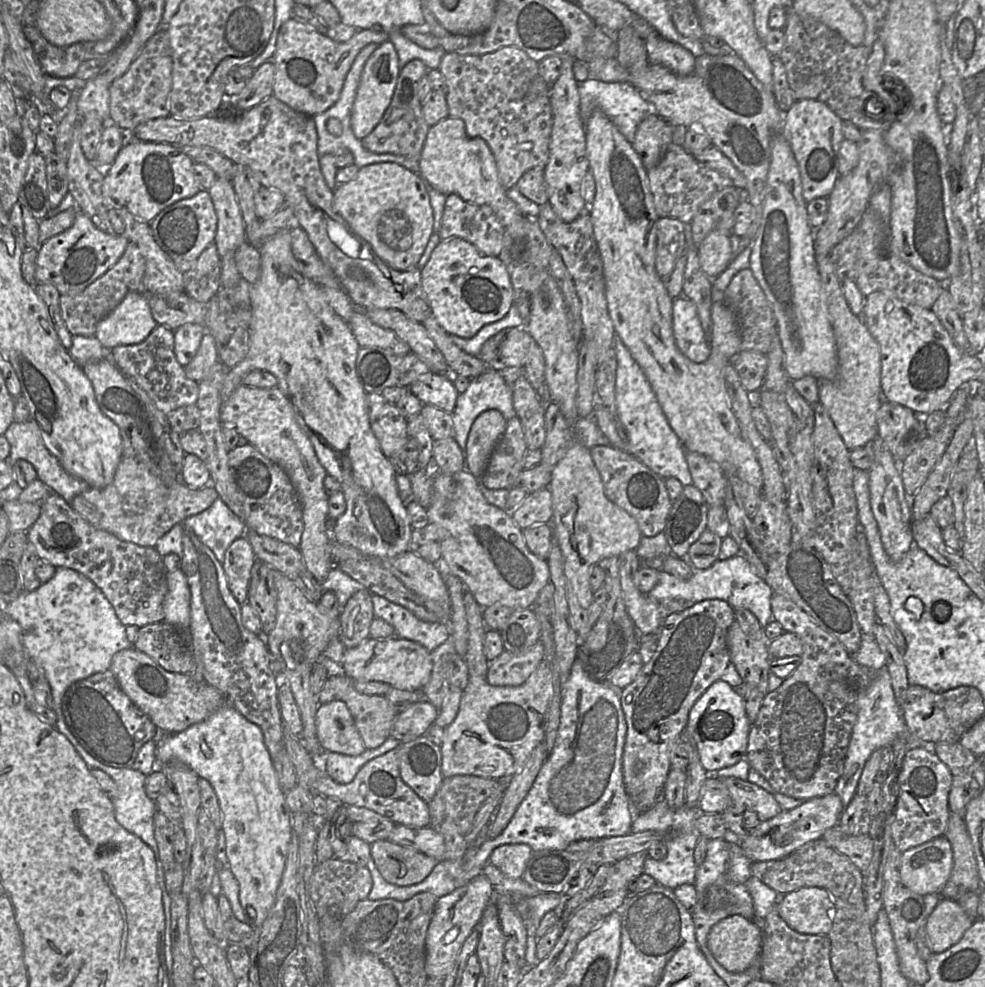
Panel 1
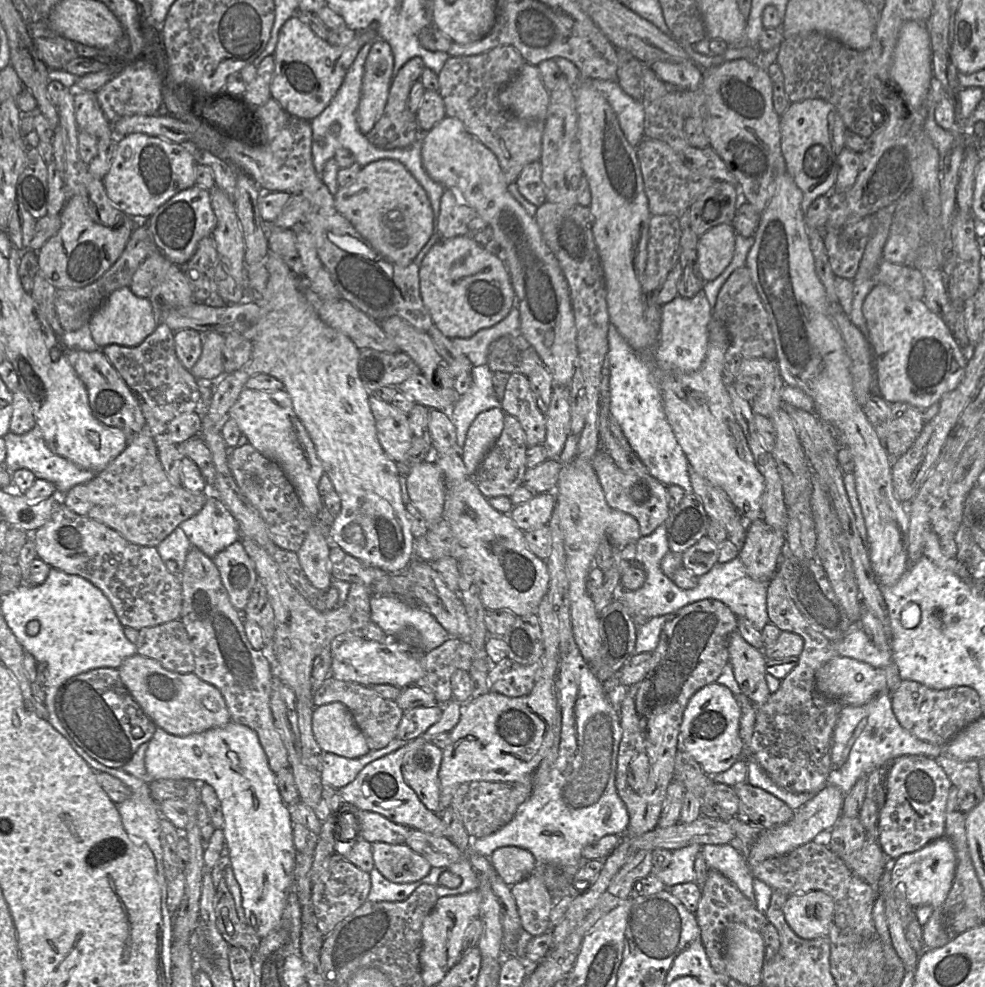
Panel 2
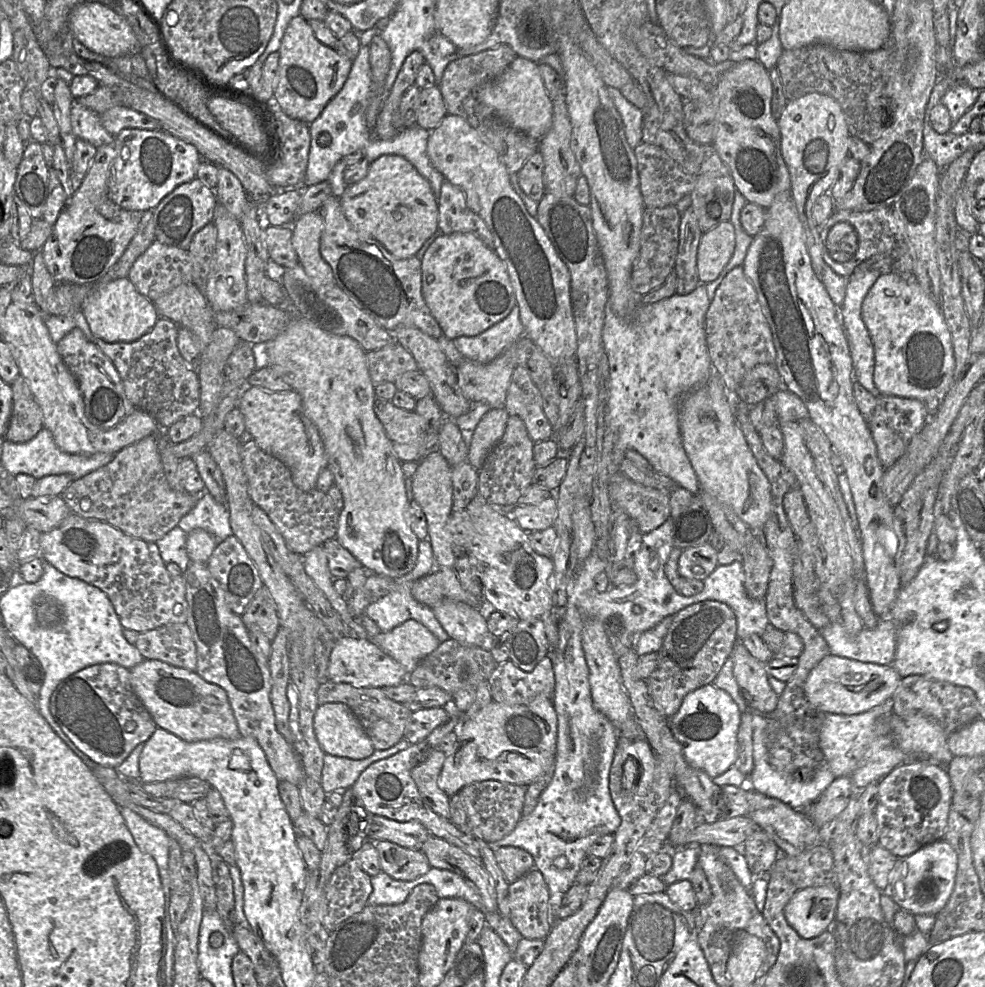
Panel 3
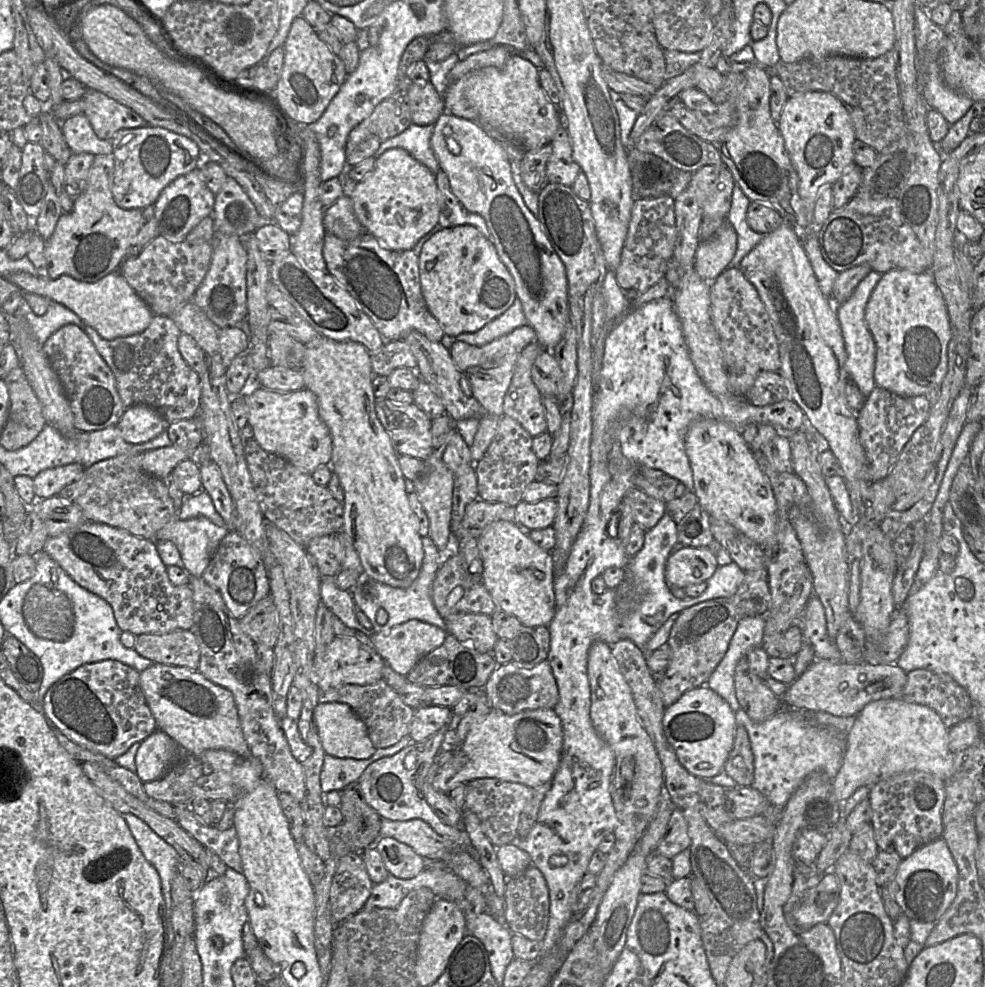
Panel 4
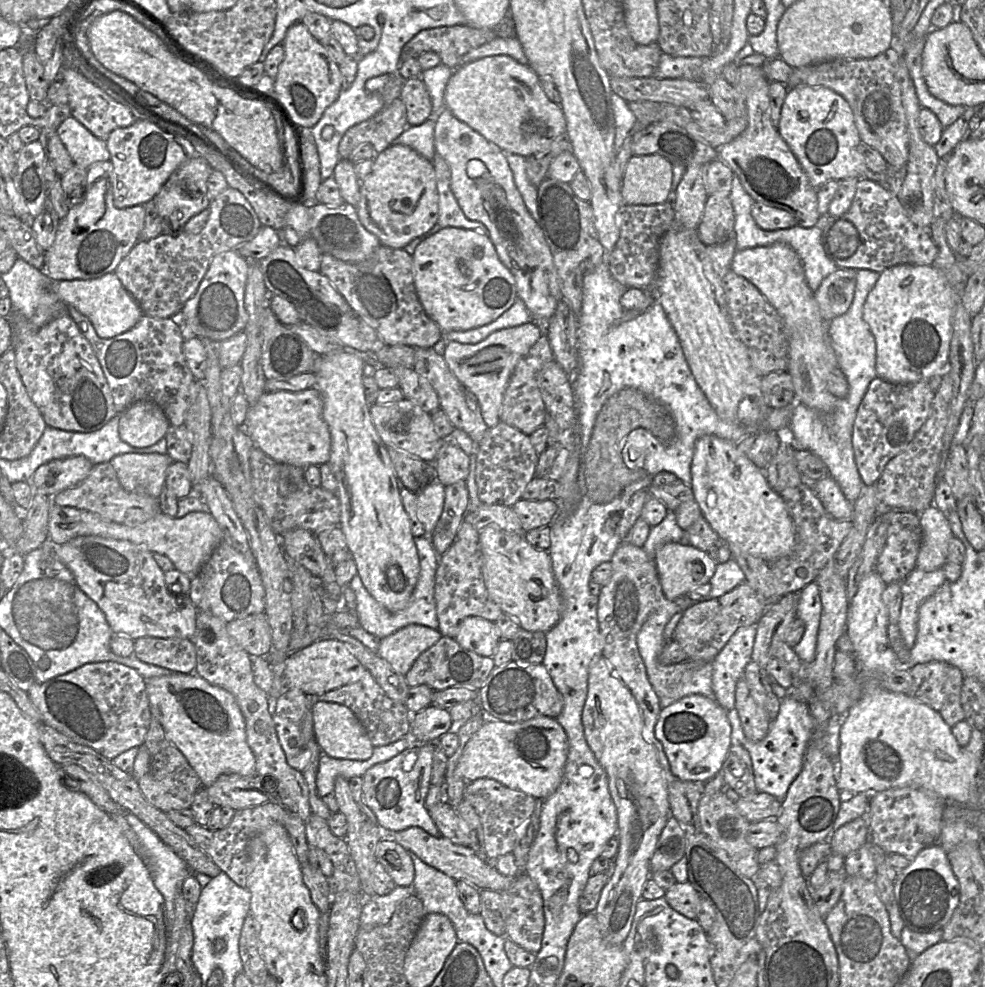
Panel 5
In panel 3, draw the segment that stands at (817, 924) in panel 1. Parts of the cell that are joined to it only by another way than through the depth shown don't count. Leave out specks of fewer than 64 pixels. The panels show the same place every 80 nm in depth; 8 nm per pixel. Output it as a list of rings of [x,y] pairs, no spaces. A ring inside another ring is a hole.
[[[835,885],[804,888],[787,903],[784,915],[802,938],[815,938],[834,924],[838,899],[839,889]]]

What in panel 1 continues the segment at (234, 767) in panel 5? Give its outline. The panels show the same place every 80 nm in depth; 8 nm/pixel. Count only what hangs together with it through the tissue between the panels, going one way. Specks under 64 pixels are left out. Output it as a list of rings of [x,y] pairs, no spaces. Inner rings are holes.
[[[134,647],[117,652],[112,658],[110,671],[123,693],[148,716],[160,733],[182,732],[204,721],[226,704],[216,687],[203,680],[196,680],[192,674],[169,672]]]

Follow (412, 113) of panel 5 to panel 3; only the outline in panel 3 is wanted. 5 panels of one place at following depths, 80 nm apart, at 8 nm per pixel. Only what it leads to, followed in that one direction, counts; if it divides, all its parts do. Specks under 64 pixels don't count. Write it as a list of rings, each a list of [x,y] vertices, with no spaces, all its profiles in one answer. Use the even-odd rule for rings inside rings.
[[[439,85],[421,88],[416,125],[432,131],[441,123],[447,113]]]

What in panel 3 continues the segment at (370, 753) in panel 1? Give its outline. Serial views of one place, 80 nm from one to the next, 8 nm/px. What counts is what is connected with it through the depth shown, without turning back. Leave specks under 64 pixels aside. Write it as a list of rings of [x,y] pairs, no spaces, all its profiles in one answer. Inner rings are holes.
[[[403,738],[396,745],[385,750],[375,750],[371,756],[361,760],[325,754],[320,782],[324,792],[330,794],[351,788],[361,773],[372,763],[388,758],[410,745],[411,743]]]

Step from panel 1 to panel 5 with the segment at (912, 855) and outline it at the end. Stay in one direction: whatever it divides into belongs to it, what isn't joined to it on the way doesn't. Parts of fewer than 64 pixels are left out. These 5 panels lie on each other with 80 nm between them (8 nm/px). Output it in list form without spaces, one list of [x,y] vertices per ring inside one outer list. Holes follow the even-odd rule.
[[[939,843],[921,850],[894,881],[895,902],[905,927],[918,933],[942,930],[950,921],[960,900],[960,885],[948,853]]]

